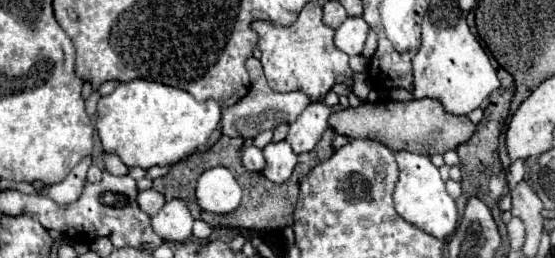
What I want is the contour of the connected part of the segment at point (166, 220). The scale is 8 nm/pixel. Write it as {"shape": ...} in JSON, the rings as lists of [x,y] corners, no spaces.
{"shape":[[[183,200],[167,202],[155,216],[151,216],[151,228],[165,242],[187,242],[193,228],[187,204]]]}

